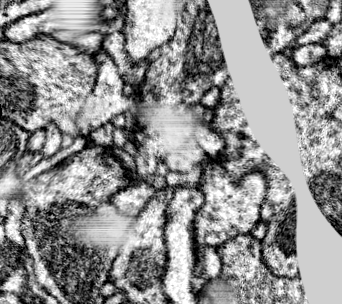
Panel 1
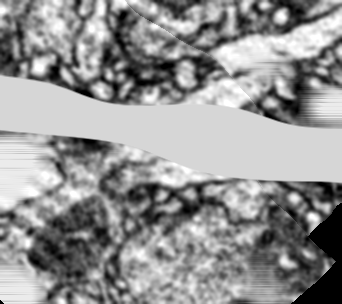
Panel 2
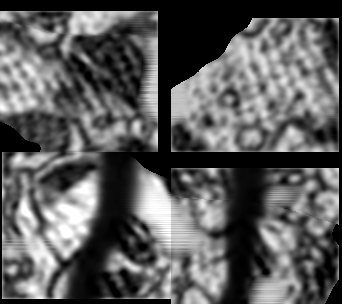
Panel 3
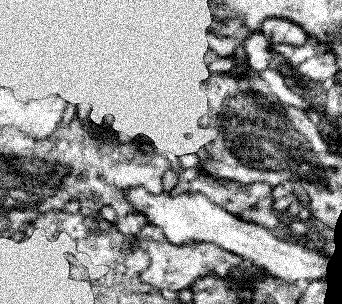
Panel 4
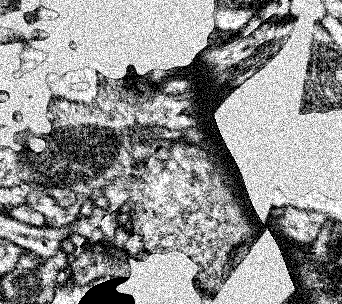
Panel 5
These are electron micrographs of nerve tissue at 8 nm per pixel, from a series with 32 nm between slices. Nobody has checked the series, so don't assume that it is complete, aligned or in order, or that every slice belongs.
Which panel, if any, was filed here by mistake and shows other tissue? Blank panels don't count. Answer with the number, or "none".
3

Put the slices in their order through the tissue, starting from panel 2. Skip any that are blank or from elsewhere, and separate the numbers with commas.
2, 5, 4, 1

